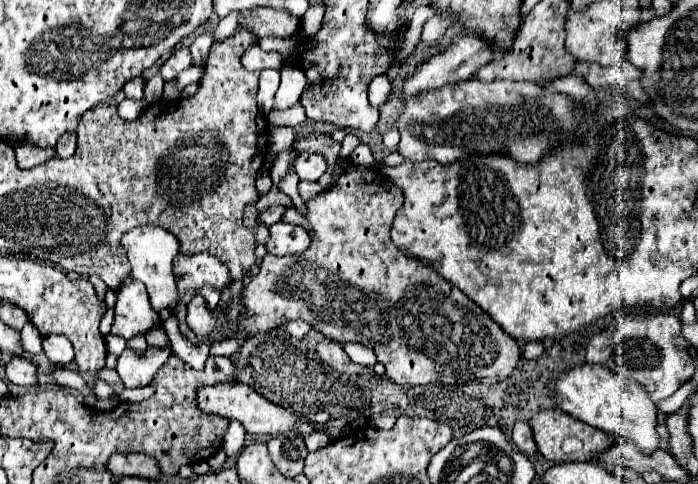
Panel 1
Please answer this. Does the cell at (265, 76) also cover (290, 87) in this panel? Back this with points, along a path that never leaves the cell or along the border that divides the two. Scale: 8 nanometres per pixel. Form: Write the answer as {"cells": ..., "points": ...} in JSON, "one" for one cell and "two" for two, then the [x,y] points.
{"cells":"two","points":[[272,110],[274,104],[274,97],[276,96],[276,91],[278,90],[278,87],[281,83],[281,70]]}

